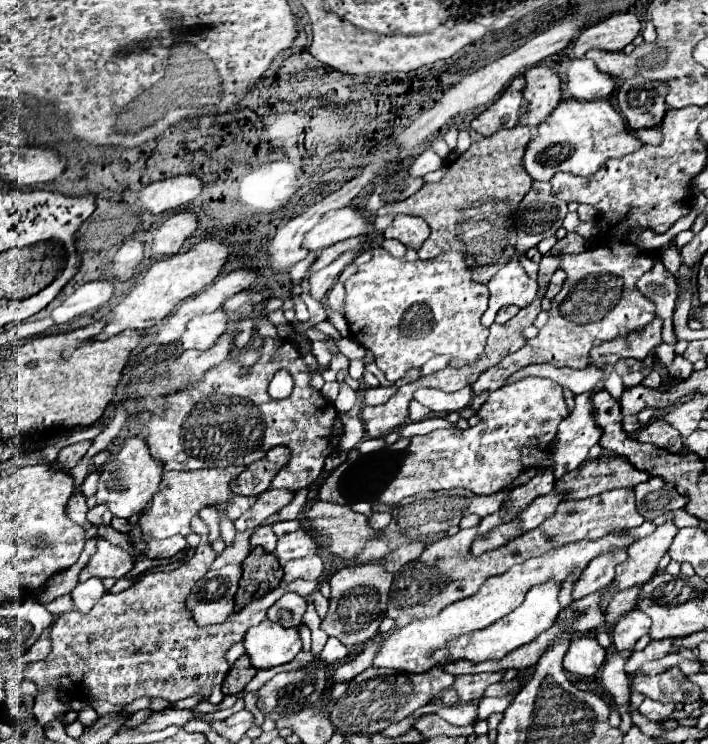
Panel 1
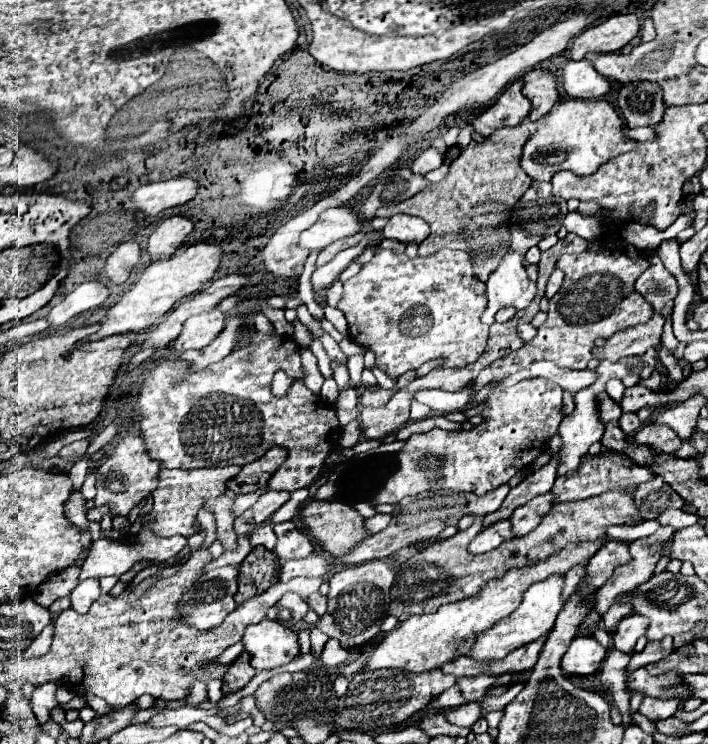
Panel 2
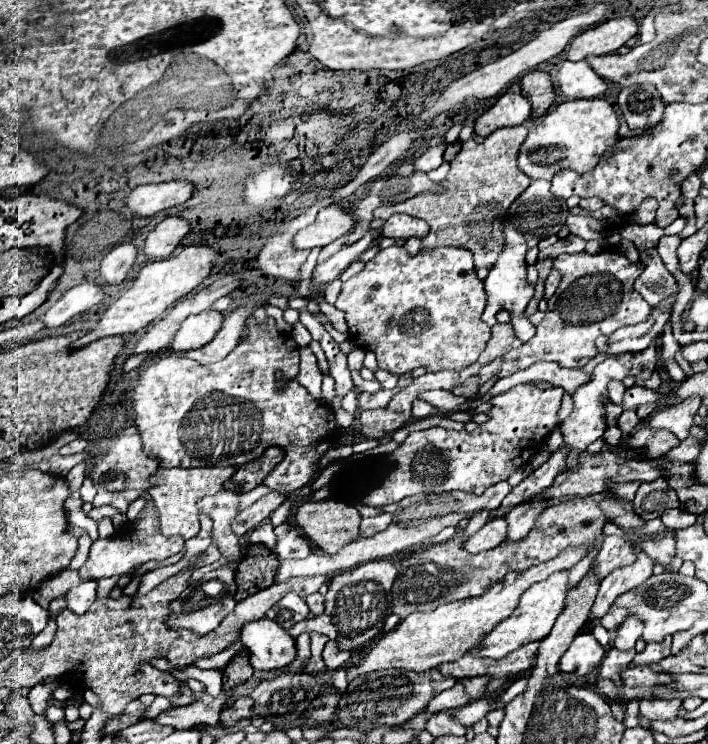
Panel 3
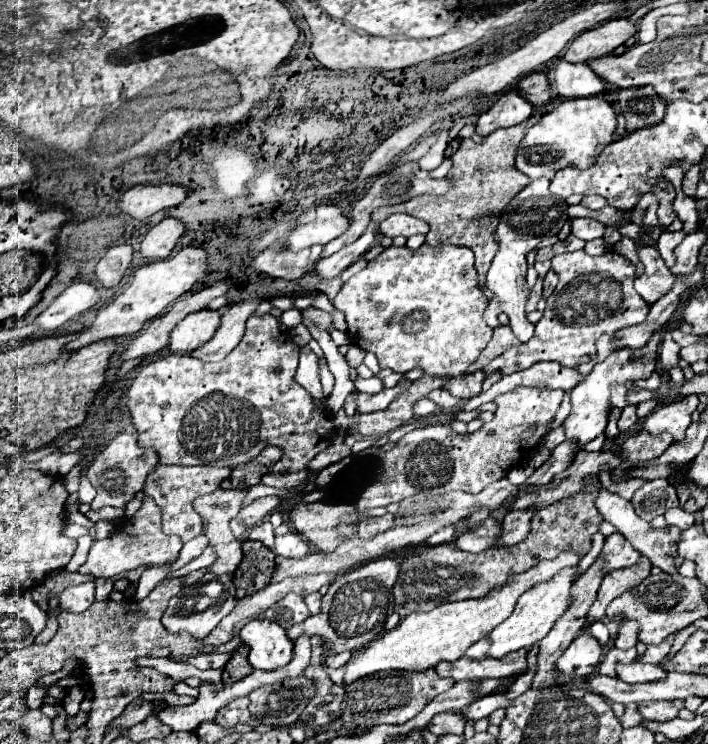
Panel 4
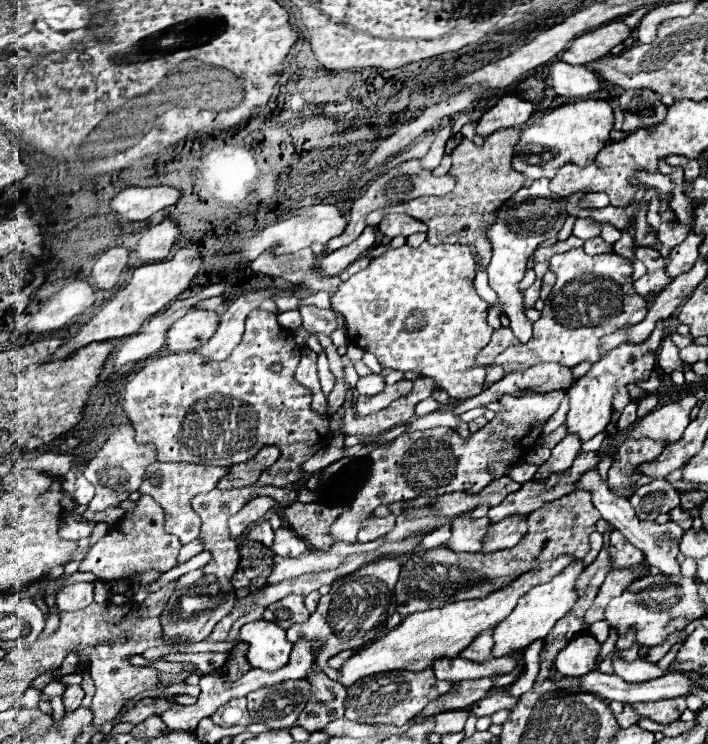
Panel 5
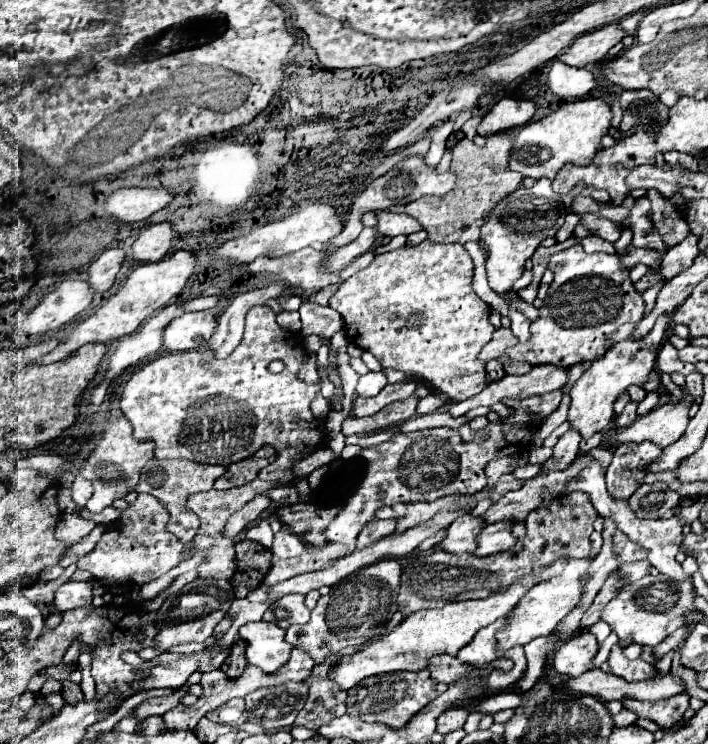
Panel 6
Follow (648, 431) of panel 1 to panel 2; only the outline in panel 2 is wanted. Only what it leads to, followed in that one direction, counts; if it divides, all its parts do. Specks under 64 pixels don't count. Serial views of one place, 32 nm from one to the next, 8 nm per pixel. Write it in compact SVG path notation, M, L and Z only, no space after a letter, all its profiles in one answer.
M646 424L642 426L636 434L634 434L634 442L636 444L648 444L652 446L656 452L676 452L676 448L680 448L682 440L676 436L676 432L672 432L668 426L660 426L660 424Z

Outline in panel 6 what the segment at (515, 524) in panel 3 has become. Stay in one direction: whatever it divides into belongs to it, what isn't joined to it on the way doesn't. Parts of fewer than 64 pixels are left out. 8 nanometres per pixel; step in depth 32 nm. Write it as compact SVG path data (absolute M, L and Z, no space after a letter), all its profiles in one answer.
M506 520L506 522L496 522L496 524L488 524L484 528L484 532L478 536L478 550L474 552L476 556L488 556L494 552L502 552L508 550L516 544L516 536L512 534L512 528L518 522Z

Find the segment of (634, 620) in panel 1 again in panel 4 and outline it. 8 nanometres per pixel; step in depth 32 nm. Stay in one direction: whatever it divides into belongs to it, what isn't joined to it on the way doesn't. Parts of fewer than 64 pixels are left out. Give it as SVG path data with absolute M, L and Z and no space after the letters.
M630 620L628 624L622 624L618 630L618 636L614 640L614 646L620 650L628 650L632 646L636 646L638 642L638 634L640 634L640 624Z

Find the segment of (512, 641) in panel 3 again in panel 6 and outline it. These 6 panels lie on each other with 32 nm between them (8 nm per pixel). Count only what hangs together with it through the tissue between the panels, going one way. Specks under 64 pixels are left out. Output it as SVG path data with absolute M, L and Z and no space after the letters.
M568 558L568 566L564 568L564 572L548 582L540 582L534 588L530 588L524 598L516 604L516 608L512 610L512 614L508 616L504 628L500 628L500 632L496 632L496 640L498 640L498 648L500 652L514 648L514 646L526 646L530 640L538 638L538 636L548 636L554 626L578 604L580 596L582 596L582 578L588 570L592 560L588 558Z

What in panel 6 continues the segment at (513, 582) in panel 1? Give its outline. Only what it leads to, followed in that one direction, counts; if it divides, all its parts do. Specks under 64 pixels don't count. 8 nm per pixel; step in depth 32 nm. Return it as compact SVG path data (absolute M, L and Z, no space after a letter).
M560 558L554 564L550 564L548 568L542 570L542 574L538 576L524 576L520 580L516 580L514 584L510 584L504 592L496 592L484 600L466 600L466 602L448 602L444 608L440 610L420 610L414 612L410 616L406 616L398 628L394 628L394 632L382 636L380 640L374 640L370 644L366 644L362 650L358 650L352 656L344 656L342 662L338 666L332 668L332 680L342 688L348 690L352 686L356 686L360 680L374 676L374 674L384 674L384 672L396 672L396 670L424 670L428 666L428 660L432 656L438 654L450 654L456 656L456 652L460 648L464 648L464 644L468 644L468 640L472 640L472 636L496 622L498 618L504 618L512 612L512 608L518 604L518 600L532 588L536 586L540 580L548 580L556 574L562 572L564 568L564 560Z

